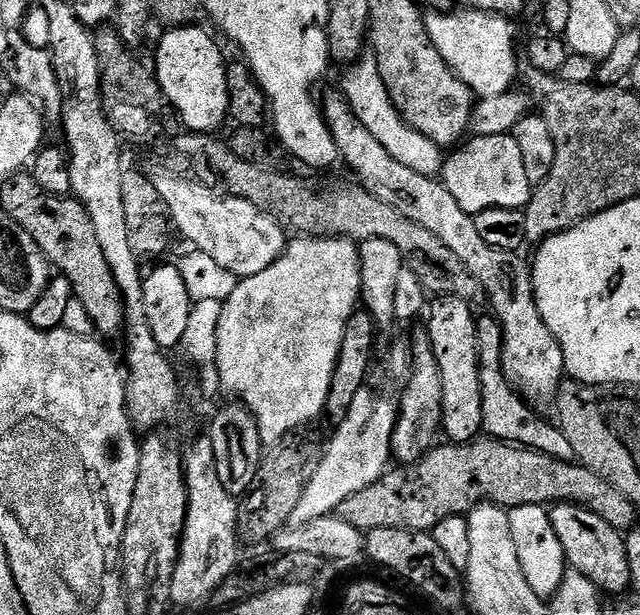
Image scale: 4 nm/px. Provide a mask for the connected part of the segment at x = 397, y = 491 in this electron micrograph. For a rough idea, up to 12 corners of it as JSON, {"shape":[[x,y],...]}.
{"shape":[[494,439],[438,444],[339,515],[362,531],[432,531],[485,502],[623,497],[595,470]]}

